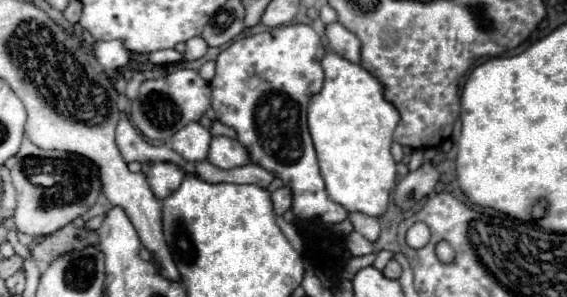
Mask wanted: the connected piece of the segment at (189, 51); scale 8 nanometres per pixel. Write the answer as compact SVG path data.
M197 36L197 38L191 38L191 40L187 40L187 42L185 42L183 62L197 60L197 58L201 58L205 52L207 52L207 44L205 44L205 40L201 40L201 36Z

